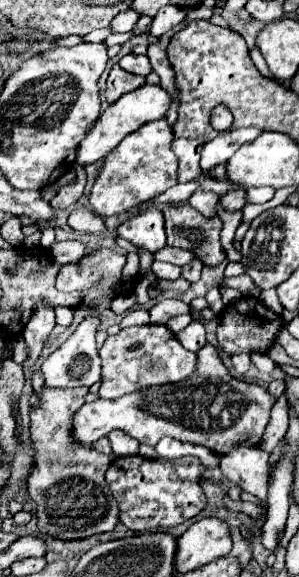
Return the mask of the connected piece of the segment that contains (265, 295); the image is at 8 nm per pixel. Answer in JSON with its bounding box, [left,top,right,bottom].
[259,287,283,316]

